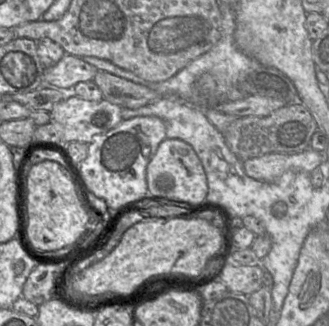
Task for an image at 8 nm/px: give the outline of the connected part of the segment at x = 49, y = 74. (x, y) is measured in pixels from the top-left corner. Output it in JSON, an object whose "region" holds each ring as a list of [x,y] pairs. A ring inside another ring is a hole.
{"region":[[[65,54],[55,65],[45,67],[44,83],[58,89],[71,89],[79,82],[93,81],[98,71],[82,58]]]}

